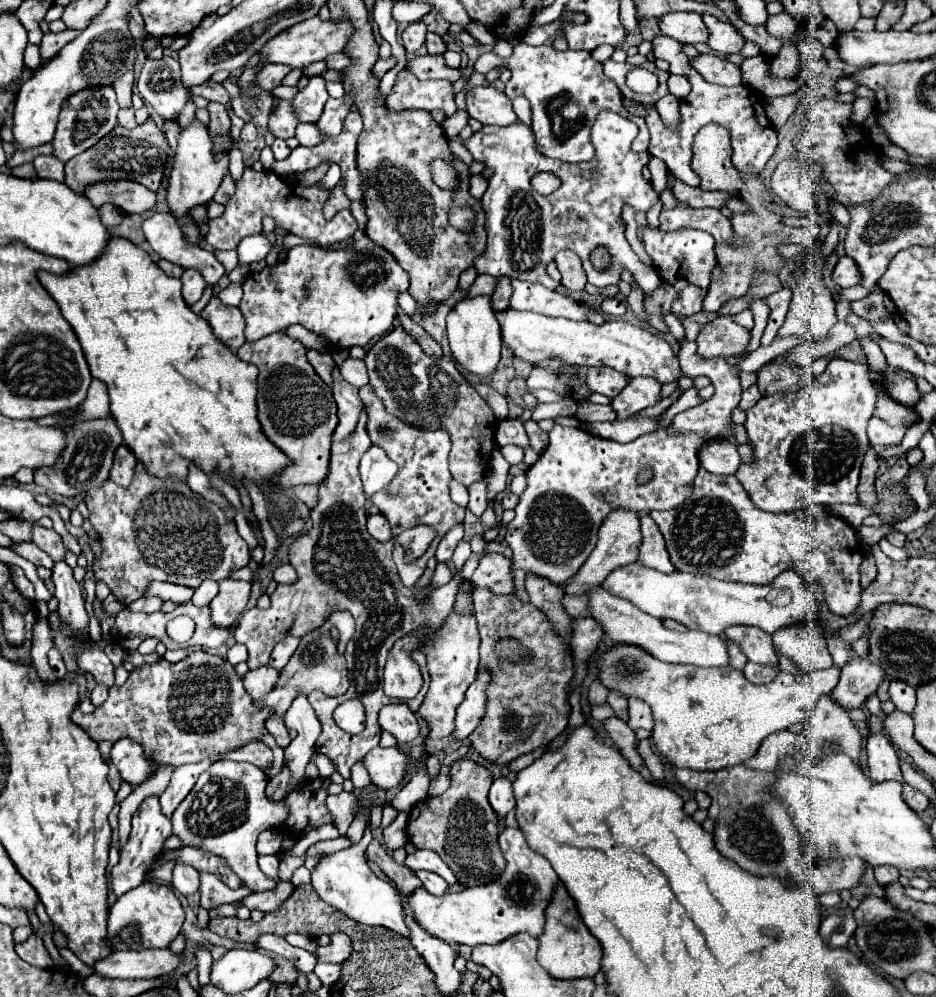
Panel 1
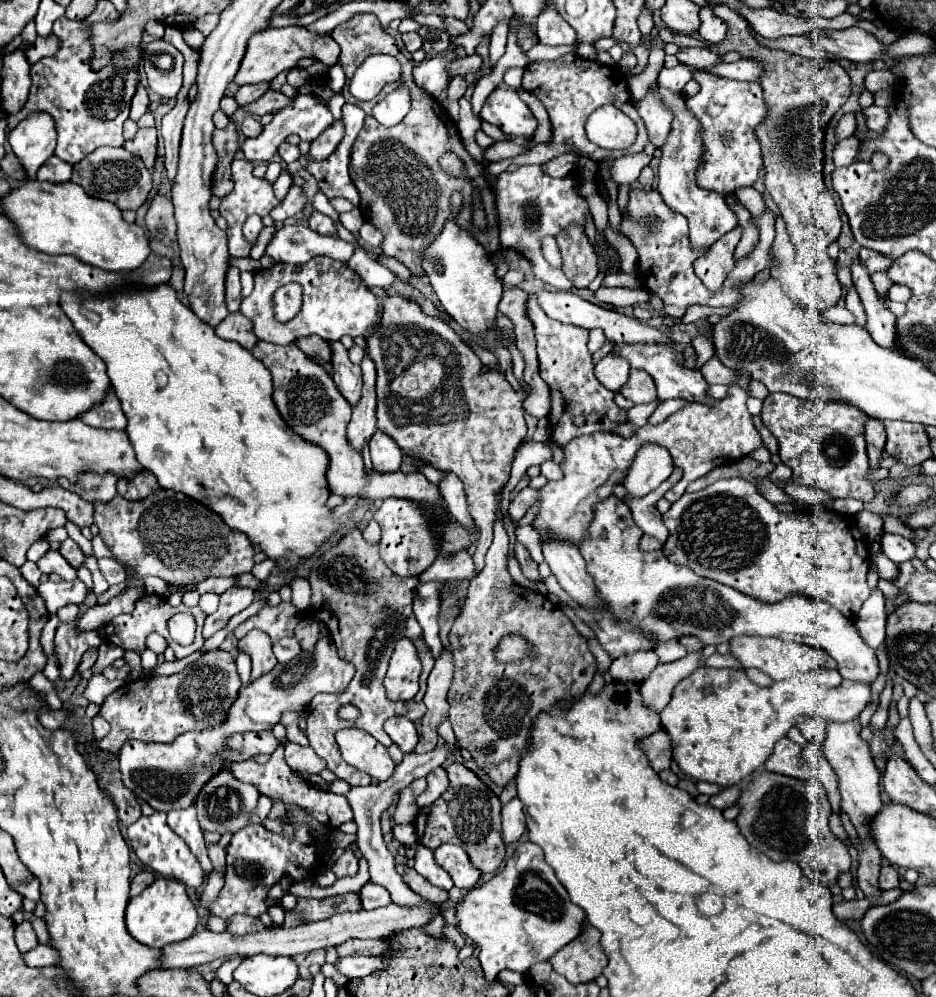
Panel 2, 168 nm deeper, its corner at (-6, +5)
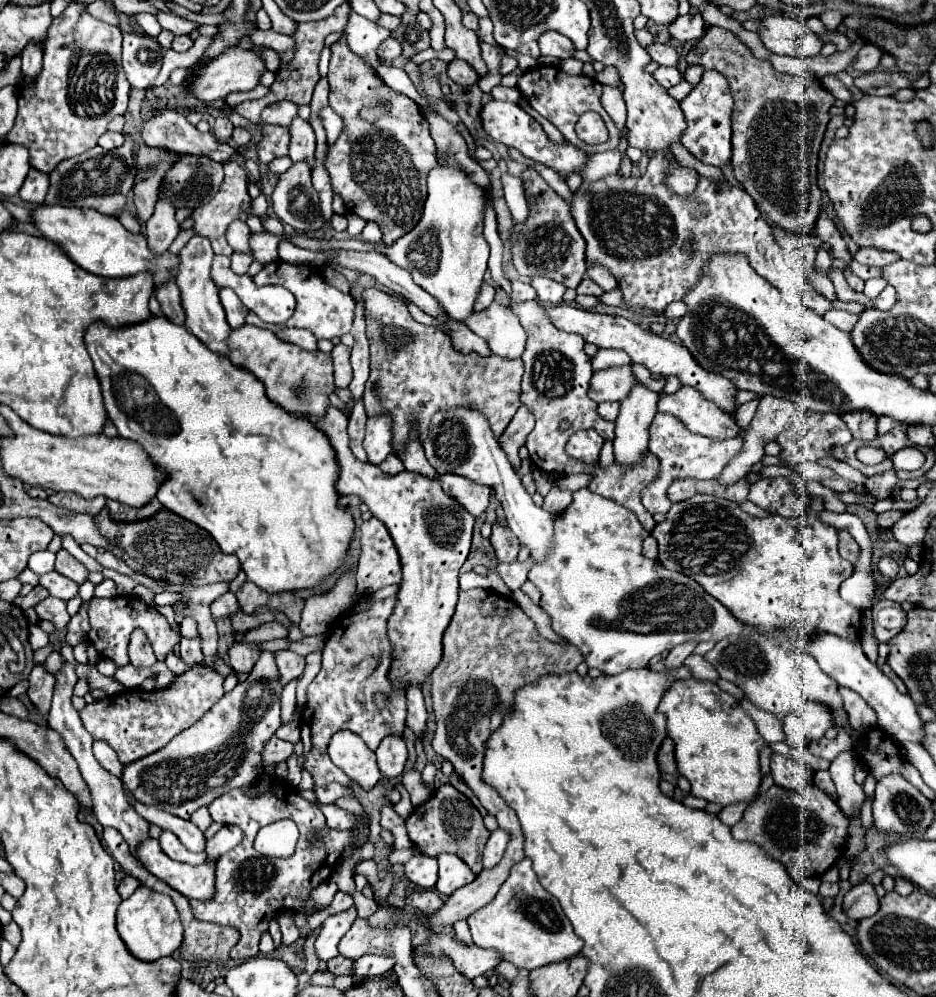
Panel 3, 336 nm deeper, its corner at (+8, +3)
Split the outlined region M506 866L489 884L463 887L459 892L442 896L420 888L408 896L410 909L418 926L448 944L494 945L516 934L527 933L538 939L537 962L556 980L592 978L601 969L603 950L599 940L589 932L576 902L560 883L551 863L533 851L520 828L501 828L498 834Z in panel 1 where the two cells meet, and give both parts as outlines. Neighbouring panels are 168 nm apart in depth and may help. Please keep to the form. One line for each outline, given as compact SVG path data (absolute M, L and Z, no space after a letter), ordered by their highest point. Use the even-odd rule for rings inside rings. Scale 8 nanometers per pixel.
M501 828L498 841L506 866L493 882L463 887L459 892L447 891L442 896L429 894L421 887L408 896L409 907L422 930L450 945L466 944L471 948L499 944L522 933L540 938L546 923L546 907L560 883L559 877L551 863L528 846L520 828Z
M558 883L549 907L546 907L544 932L538 939L537 947L537 962L556 980L592 978L601 969L603 958L601 944L581 920L576 902L565 889L564 883Z

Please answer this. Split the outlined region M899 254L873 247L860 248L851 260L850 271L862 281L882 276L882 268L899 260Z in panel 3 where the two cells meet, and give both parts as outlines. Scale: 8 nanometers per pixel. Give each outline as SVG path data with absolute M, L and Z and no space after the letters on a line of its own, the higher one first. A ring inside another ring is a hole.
M873 247L860 248L852 260L862 263L862 265L885 268L899 260L899 254L886 249L876 249Z
M851 260L849 269L855 276L859 277L859 279L861 279L862 281L868 281L868 279L882 276L882 268L862 265L862 263L854 260Z

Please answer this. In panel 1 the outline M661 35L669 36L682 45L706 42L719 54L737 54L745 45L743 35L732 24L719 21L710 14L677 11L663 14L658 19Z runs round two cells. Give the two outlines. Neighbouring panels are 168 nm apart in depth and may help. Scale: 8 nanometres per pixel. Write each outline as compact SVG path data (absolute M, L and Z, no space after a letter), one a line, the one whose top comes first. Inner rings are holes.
M677 11L663 14L658 19L661 35L669 36L682 45L693 45L707 42L707 30L702 15L690 11Z
M710 14L702 15L702 20L709 31L707 46L719 54L737 54L745 45L743 35L732 24L719 21Z

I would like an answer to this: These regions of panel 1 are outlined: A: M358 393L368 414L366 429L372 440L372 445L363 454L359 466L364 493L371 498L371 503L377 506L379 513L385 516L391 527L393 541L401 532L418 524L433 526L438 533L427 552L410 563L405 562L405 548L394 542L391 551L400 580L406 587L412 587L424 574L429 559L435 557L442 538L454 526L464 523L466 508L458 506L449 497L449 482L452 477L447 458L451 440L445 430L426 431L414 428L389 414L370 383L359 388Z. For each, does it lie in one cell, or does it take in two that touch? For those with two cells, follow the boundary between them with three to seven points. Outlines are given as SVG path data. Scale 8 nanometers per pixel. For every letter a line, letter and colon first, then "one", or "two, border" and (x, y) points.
A: two, border (372, 445), (378, 445), (396, 464), (397, 470), (383, 487), (369, 496)

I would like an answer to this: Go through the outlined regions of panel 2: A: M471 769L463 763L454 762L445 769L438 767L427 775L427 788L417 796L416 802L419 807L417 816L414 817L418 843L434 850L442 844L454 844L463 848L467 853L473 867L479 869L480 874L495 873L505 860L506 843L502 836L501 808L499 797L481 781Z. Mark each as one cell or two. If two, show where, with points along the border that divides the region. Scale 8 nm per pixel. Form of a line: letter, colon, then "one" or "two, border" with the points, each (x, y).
A: two, border (446, 769), (448, 787), (428, 805), (419, 808)

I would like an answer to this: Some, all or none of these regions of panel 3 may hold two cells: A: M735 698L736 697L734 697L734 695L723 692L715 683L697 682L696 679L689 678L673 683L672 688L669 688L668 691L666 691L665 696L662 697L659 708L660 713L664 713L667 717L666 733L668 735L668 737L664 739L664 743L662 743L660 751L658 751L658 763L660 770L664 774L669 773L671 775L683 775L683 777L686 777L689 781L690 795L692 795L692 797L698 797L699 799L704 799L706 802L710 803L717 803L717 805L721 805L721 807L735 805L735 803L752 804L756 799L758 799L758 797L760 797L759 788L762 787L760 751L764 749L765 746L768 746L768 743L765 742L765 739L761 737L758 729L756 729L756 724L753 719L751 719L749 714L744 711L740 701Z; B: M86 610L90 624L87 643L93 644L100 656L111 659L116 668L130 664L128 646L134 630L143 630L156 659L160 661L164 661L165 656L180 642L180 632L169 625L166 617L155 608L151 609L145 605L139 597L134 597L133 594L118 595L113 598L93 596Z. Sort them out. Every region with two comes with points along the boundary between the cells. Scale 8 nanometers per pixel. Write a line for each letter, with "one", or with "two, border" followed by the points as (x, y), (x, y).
A: two, border (668, 737), (672, 739), (674, 744), (674, 759), (678, 773)
B: one

